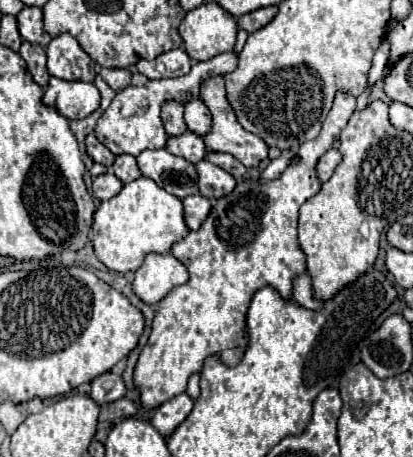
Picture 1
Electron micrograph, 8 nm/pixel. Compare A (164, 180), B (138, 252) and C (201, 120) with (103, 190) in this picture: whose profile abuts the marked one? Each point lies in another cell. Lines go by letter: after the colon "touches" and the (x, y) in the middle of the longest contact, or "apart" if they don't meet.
A: apart
B: touches (113, 195)
C: apart

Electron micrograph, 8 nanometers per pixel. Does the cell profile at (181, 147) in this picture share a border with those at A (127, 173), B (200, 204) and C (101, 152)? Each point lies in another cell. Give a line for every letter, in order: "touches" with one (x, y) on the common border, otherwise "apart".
A: apart
B: apart
C: apart

